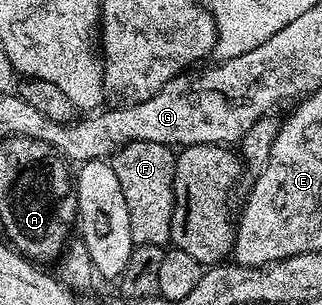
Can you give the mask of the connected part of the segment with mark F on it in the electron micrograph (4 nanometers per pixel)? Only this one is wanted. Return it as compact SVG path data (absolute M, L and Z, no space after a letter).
M136 141L128 142L115 150L112 154L111 165L116 177L120 180L120 187L124 192L124 199L128 206L129 229L135 245L161 245L170 241L171 215L174 210L174 158L175 150L167 145L156 142Z

